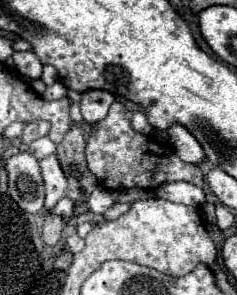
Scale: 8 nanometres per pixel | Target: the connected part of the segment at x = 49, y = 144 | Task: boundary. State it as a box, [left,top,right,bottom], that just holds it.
[28,138,56,160]

